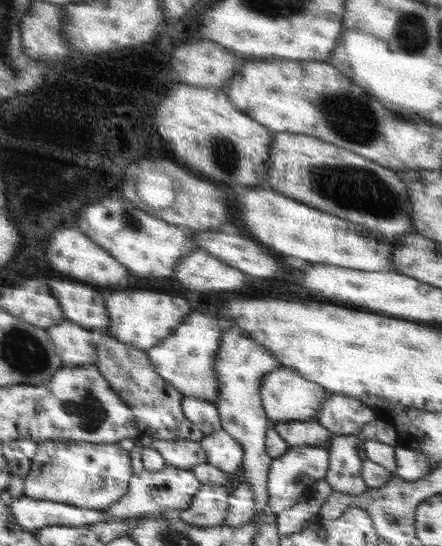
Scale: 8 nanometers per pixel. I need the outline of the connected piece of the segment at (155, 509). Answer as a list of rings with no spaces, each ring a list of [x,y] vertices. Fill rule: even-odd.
[[[166,466],[164,469],[149,472],[141,470],[132,474],[127,494],[121,497],[115,504],[105,508],[105,522],[119,521],[131,517],[139,517],[144,514],[161,514],[166,509],[187,509],[193,502],[193,497],[201,490],[202,484],[197,480],[191,470],[180,469],[174,466]]]

